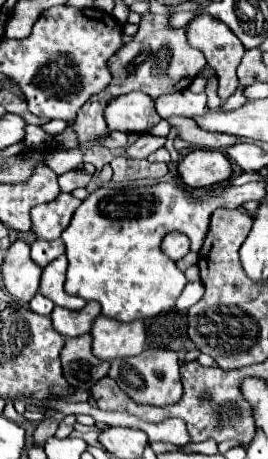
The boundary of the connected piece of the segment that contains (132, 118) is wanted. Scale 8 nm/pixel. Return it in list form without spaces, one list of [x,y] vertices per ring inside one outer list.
[[[129,92],[107,104],[105,120],[109,130],[145,134],[161,120],[161,116],[155,110],[155,102],[147,94]]]

